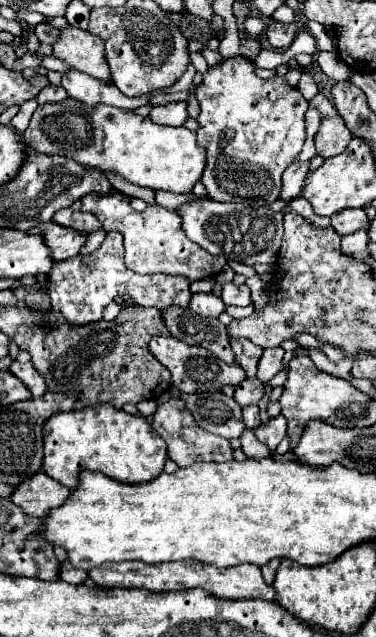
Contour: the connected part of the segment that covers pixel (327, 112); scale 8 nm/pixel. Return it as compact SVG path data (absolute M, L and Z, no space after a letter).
M318 92L308 104L312 108L316 108L320 112L320 118L322 118L320 128L314 136L314 146L318 150L318 156L330 158L330 156L340 154L348 146L348 142L352 140L352 134L346 128L346 124L342 122L338 110L330 102L330 98L324 96L322 92Z

